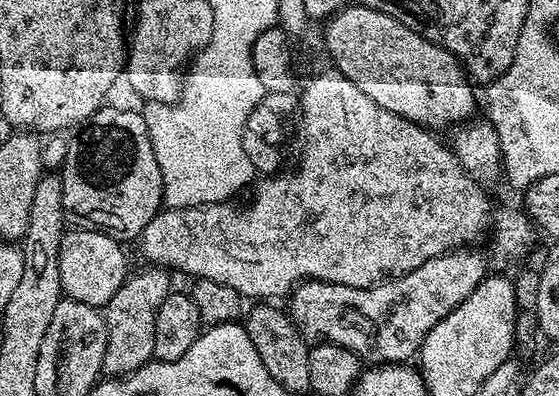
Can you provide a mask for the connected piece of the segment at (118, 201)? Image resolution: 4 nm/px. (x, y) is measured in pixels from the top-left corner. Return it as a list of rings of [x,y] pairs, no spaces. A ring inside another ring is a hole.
[[[105,104],[92,115],[90,121],[79,131],[80,139],[68,147],[68,158],[62,167],[62,204],[64,205],[65,215],[69,219],[72,218],[77,227],[83,228],[89,232],[98,234],[105,234],[111,238],[116,239],[121,244],[128,244],[128,241],[139,239],[140,234],[146,228],[146,224],[150,224],[150,220],[154,220],[154,216],[160,213],[162,203],[164,201],[164,181],[162,180],[162,172],[158,168],[158,160],[154,156],[154,148],[150,144],[150,136],[146,128],[146,120],[143,113],[137,110],[119,110],[118,107],[112,106],[113,104]]]

